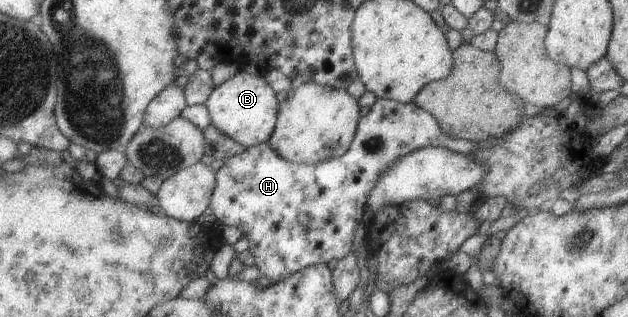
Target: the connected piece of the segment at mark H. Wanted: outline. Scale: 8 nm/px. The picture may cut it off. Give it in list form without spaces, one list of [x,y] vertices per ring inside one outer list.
[[[378,99],[373,106],[370,106],[368,110],[363,111],[361,118],[358,120],[358,125],[349,148],[340,157],[335,157],[318,163],[292,163],[291,161],[286,161],[284,158],[279,157],[273,148],[270,147],[267,142],[264,142],[257,146],[245,148],[242,153],[224,159],[224,164],[222,164],[222,167],[215,173],[215,186],[213,194],[210,196],[209,208],[212,211],[212,216],[214,217],[215,222],[218,222],[220,225],[237,228],[242,233],[242,237],[245,237],[246,240],[248,240],[248,251],[250,252],[250,255],[252,255],[252,260],[254,261],[253,266],[260,271],[261,277],[272,281],[272,283],[279,282],[280,280],[284,281],[288,276],[295,274],[298,270],[303,270],[304,268],[320,264],[326,265],[330,260],[338,261],[346,256],[346,254],[349,254],[352,248],[354,228],[356,228],[357,224],[362,221],[361,219],[365,212],[367,195],[372,189],[372,186],[376,183],[378,176],[386,168],[389,168],[399,157],[425,147],[439,147],[462,155],[468,155],[479,149],[476,148],[476,142],[474,141],[454,139],[443,134],[442,130],[438,127],[438,122],[436,122],[430,114],[427,114],[418,106],[415,106],[412,101],[403,104],[391,99]]]

